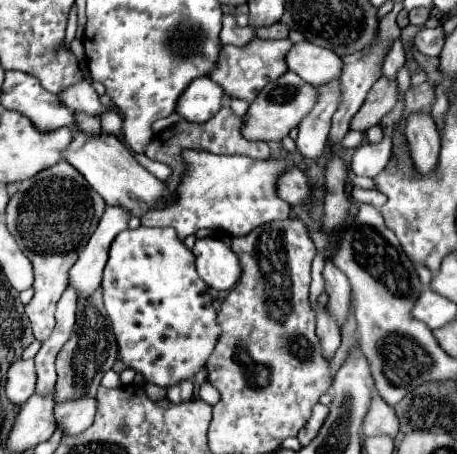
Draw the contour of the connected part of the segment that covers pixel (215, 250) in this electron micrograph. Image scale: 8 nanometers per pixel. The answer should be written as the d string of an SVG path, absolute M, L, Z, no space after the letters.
M197 239L191 249L195 255L197 273L201 279L217 291L227 291L237 283L241 267L237 255L219 239Z

